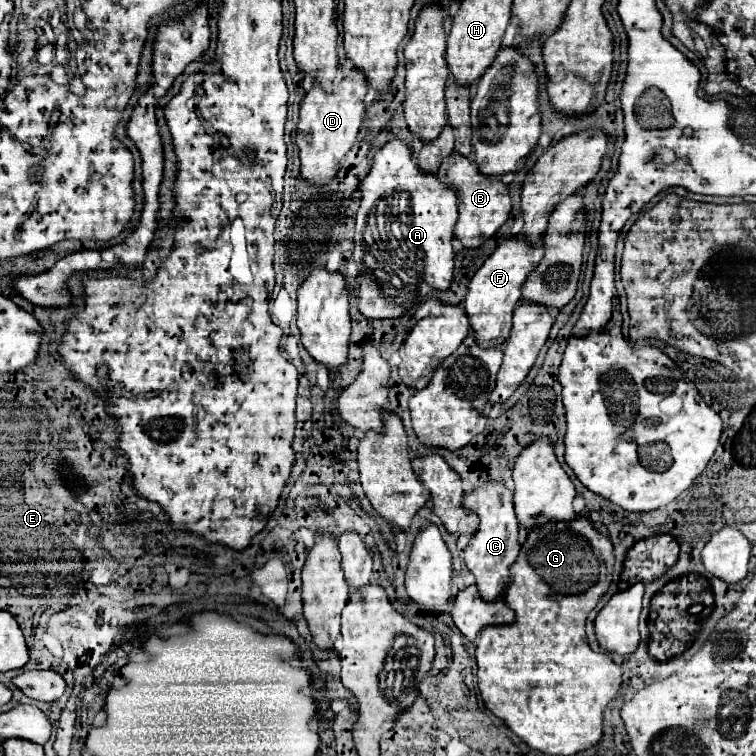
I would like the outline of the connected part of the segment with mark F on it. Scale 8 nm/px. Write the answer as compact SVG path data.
M512 236L504 238L496 250L486 258L486 262L478 268L478 272L472 276L468 284L468 294L464 300L464 312L470 318L472 330L476 334L476 342L482 348L502 344L512 328L512 312L516 304L520 302L520 292L526 276L536 268L536 264L544 256L544 244L542 242L528 242L524 236Z

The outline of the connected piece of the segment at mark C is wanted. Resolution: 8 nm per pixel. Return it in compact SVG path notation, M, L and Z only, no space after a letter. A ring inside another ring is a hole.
M486 480L480 488L466 492L462 502L466 508L476 512L480 518L478 530L464 550L464 562L472 570L472 574L476 576L480 596L484 600L494 600L504 594L504 590L510 582L510 566L516 560L518 550L520 550L520 542L518 542L520 526L518 526L518 520L514 514L512 492L500 482Z

